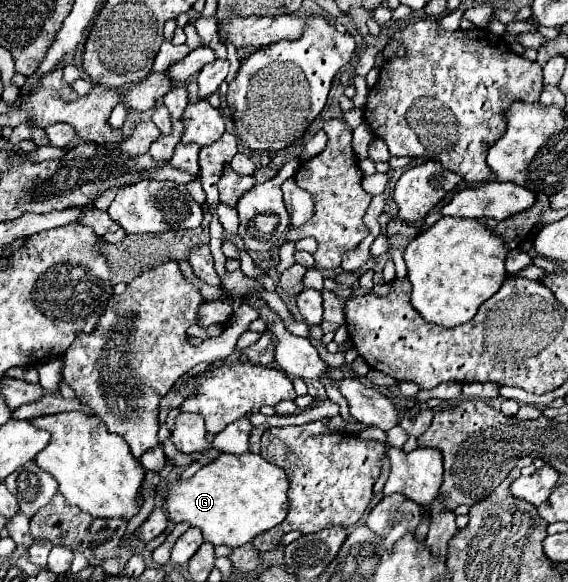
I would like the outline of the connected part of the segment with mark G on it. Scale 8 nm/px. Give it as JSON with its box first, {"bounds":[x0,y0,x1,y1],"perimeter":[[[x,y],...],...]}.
{"bounds":[167,453,289,547],"perimeter":[[[221,453],[215,461],[203,465],[191,479],[187,481],[175,481],[169,489],[169,501],[167,501],[167,513],[175,523],[187,521],[193,527],[199,527],[203,531],[203,539],[213,545],[227,545],[227,547],[241,547],[245,543],[251,543],[259,533],[273,529],[275,525],[283,523],[289,511],[289,499],[287,499],[289,479],[283,469],[277,465],[265,461],[261,455],[255,453]]]}

